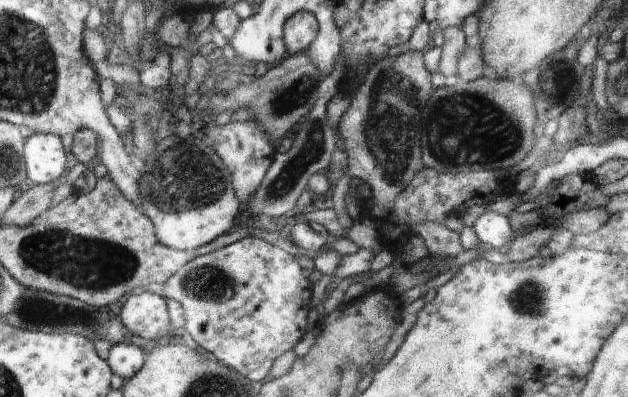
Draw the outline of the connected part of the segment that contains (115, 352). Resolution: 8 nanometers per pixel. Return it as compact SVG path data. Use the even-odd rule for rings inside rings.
M120 341L112 344L107 363L113 373L126 380L133 377L142 368L145 357L140 347Z

